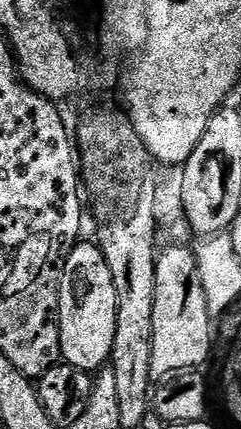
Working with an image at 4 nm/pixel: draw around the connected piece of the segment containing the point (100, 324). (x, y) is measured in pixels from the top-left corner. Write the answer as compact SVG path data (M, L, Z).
M80 241L68 257L60 285L58 324L62 359L69 366L87 373L98 373L109 364L112 340L116 338L116 284L112 281L112 269L108 269L102 248L97 242Z

